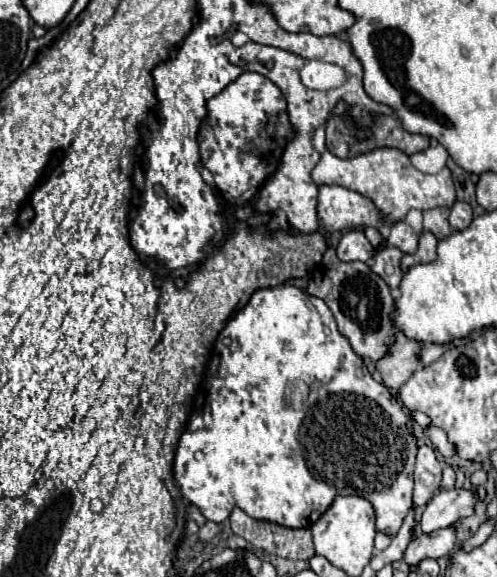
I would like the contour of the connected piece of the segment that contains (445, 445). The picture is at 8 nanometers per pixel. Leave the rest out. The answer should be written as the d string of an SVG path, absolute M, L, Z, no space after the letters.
M435 425L425 427L425 435L431 439L433 447L435 447L443 457L451 457L451 455L455 453L455 451L453 451L453 445L447 441L445 431L441 431L439 427L435 427Z

